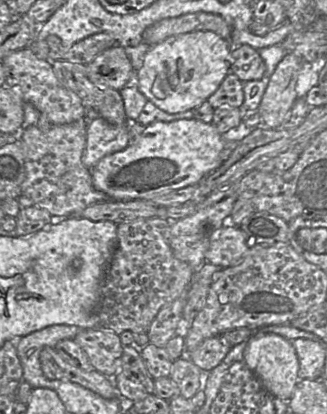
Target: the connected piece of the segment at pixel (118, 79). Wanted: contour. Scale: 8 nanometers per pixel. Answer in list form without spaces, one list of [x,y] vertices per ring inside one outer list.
[[[119,45],[104,50],[86,68],[89,79],[98,86],[120,91],[134,82],[135,71],[125,50]]]

